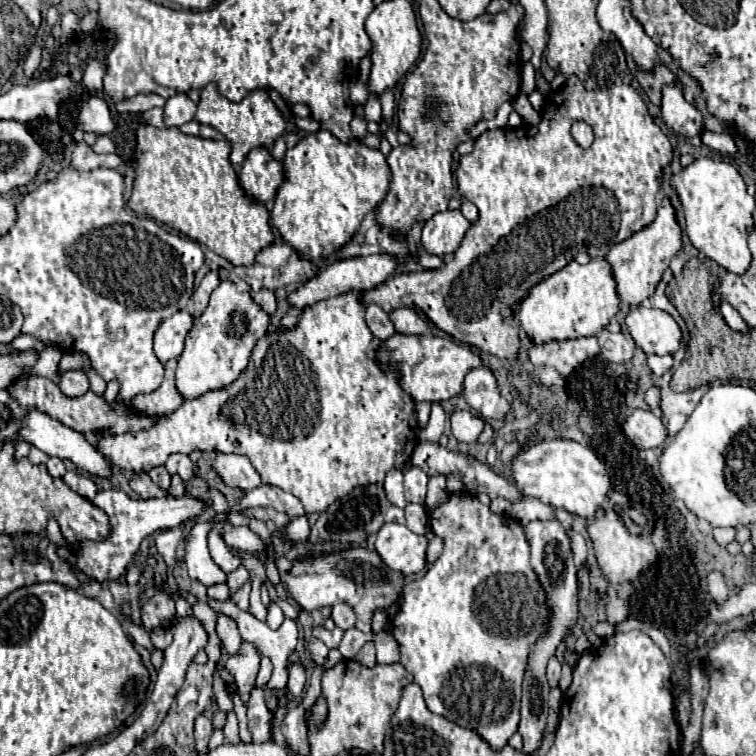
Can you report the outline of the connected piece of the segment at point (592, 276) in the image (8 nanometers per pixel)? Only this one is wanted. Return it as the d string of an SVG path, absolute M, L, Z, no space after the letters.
M590 260L588 264L570 262L562 272L542 280L536 284L526 300L514 306L514 316L520 322L526 336L534 342L548 340L570 340L580 336L594 336L608 326L608 322L616 316L620 304L620 296L616 292L616 280L612 276L610 264L602 260Z

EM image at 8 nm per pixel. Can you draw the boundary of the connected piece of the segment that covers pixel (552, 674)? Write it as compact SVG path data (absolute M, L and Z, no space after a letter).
M550 658L548 668L546 668L546 678L548 678L550 688L558 686L558 680L560 680L560 662L556 658Z

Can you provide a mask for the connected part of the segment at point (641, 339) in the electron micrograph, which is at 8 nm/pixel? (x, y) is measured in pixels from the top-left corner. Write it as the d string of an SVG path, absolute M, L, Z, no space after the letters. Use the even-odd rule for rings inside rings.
M634 308L626 316L626 326L636 346L646 354L674 354L680 348L680 326L664 310Z

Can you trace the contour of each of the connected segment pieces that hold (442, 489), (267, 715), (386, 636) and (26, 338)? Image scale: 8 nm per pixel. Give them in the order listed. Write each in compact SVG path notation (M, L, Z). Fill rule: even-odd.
M432 476L428 480L428 492L426 492L426 508L434 510L442 502L448 500L448 490L446 490L446 478L444 476Z
M254 688L248 704L248 728L252 732L254 742L270 740L270 718L272 718L272 712L266 706L264 688Z
M382 632L376 638L376 662L378 664L396 664L400 662L400 646L390 632Z
M20 334L20 336L16 336L16 338L12 340L12 348L16 348L16 350L28 350L29 348L33 348L40 352L40 350L43 350L46 346L51 346L51 344L44 344L28 334Z

